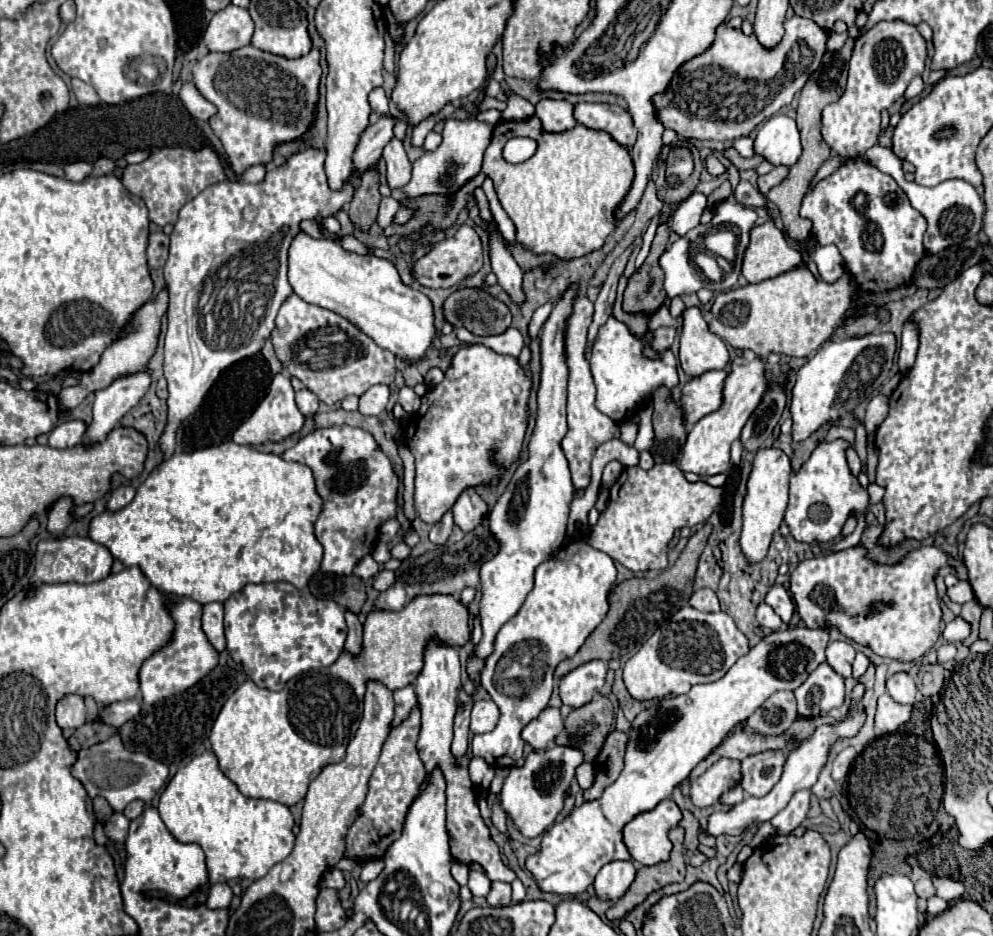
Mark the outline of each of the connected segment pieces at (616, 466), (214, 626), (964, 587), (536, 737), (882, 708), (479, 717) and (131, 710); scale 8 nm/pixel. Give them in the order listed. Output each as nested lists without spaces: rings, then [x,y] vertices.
[[[610,462],[606,468],[604,468],[604,474],[602,474],[602,486],[604,488],[610,488],[616,480],[618,480],[618,476],[622,474],[622,470],[624,470],[624,466],[620,464],[620,462]]]
[[[212,602],[206,604],[202,610],[202,630],[208,638],[208,642],[216,648],[216,652],[224,652],[226,648],[226,640],[224,640],[224,626],[222,626],[222,604],[220,602]]]
[[[960,580],[956,586],[948,588],[946,594],[948,594],[948,598],[950,598],[952,602],[958,602],[958,604],[964,604],[964,602],[974,600],[974,592],[972,592],[968,581]]]
[[[548,706],[540,712],[538,718],[534,718],[530,724],[524,726],[522,738],[534,750],[540,750],[546,748],[562,730],[564,730],[564,718],[560,716],[560,710]]]
[[[882,694],[880,698],[878,698],[878,712],[876,712],[874,721],[875,721],[875,731],[876,737],[877,732],[882,732],[882,734],[895,733],[898,728],[902,726],[902,724],[906,724],[908,720],[910,720],[910,716],[912,716],[912,704],[898,704],[898,702],[894,702],[888,694]]]
[[[478,700],[472,708],[472,722],[470,722],[470,730],[474,734],[484,734],[490,732],[496,722],[498,722],[498,706],[492,700]]]
[[[130,698],[130,700],[122,700],[122,702],[114,702],[110,706],[104,706],[100,712],[100,720],[104,724],[110,724],[114,728],[120,728],[122,724],[130,722],[134,716],[138,716],[142,708],[142,698]]]

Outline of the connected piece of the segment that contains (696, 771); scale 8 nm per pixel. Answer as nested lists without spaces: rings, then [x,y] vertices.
[[[744,728],[734,730],[712,754],[708,754],[696,768],[692,768],[688,780],[696,780],[708,766],[712,766],[718,758],[734,758],[734,760],[744,760],[752,754],[764,752],[764,750],[780,750],[790,742],[786,736],[764,736],[758,732],[750,732]]]

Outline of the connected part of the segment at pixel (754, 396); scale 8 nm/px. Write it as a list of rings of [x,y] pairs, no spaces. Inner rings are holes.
[[[738,356],[732,360],[732,370],[726,376],[724,382],[724,400],[722,406],[700,418],[694,426],[692,432],[688,432],[686,440],[686,450],[680,460],[680,470],[682,472],[696,472],[698,476],[706,474],[718,474],[726,472],[730,466],[730,446],[734,440],[740,438],[740,432],[750,418],[750,414],[756,410],[756,406],[762,402],[762,396],[766,394],[770,382],[766,378],[766,362],[762,358],[746,360],[744,356]]]

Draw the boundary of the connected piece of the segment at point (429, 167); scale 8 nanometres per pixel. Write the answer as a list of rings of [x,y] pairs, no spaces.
[[[446,120],[442,130],[442,144],[434,152],[426,152],[412,164],[412,180],[406,188],[392,190],[392,198],[404,200],[418,194],[446,194],[453,196],[468,178],[474,178],[480,172],[482,154],[490,144],[492,126],[478,120]]]

